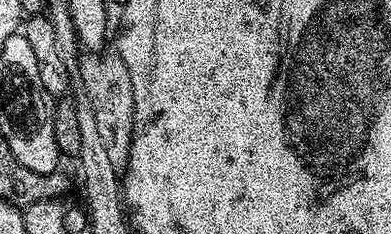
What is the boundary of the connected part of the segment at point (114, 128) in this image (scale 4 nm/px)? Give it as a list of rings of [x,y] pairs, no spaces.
[[[117,50],[106,51],[87,51],[79,59],[78,65],[84,90],[88,90],[88,98],[92,101],[92,114],[96,114],[96,127],[104,138],[104,146],[108,146],[108,158],[112,158],[115,168],[122,170],[130,161],[130,139],[134,133],[134,87],[124,58],[120,58]]]

